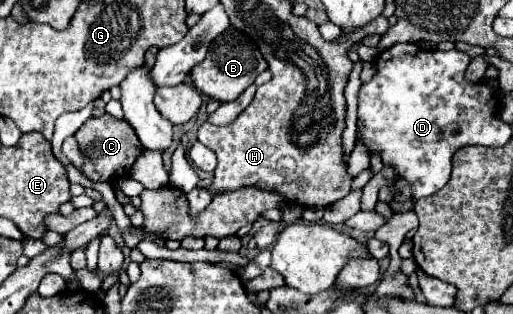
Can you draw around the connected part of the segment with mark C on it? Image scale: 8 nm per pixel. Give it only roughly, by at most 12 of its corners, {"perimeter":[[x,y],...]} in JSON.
{"perimeter":[[91,117],[75,133],[89,181],[125,177],[141,155],[133,127]]}

